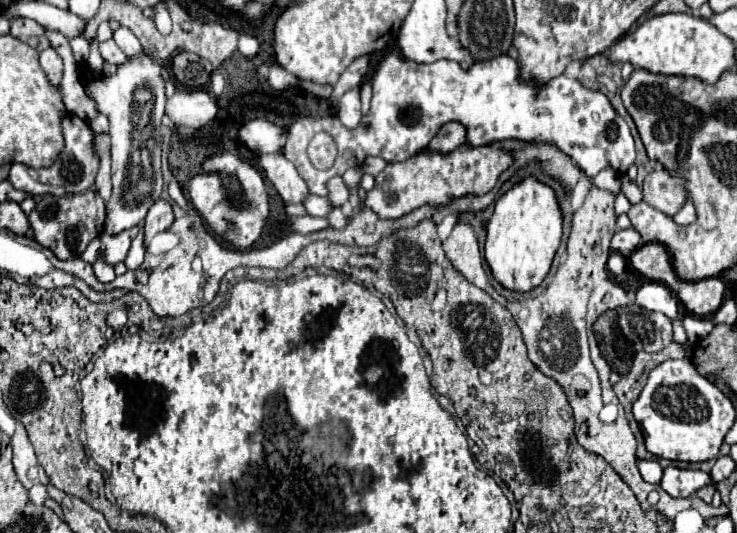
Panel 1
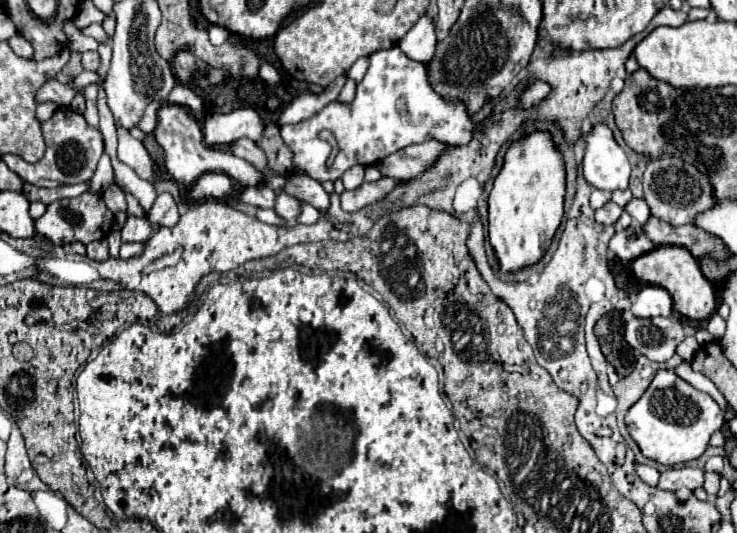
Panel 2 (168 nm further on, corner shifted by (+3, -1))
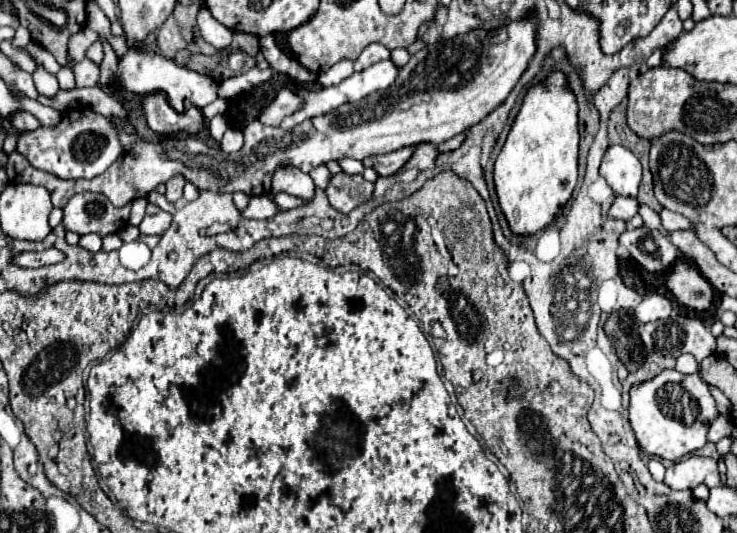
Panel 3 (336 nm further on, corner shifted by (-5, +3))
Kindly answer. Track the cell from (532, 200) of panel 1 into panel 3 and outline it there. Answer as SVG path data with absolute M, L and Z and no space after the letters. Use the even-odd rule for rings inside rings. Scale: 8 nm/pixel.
M552 73L544 85L532 87L522 103L520 113L508 133L508 139L494 165L494 183L500 209L514 235L534 235L546 229L562 215L564 205L572 197L578 179L578 105L576 97L566 89L562 73Z

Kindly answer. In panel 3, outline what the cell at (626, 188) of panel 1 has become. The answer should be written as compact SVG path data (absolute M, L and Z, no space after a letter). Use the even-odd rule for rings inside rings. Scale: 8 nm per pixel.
M662 209L658 215L660 215L664 231L668 231L668 233L676 231L676 229L692 229L692 223L684 215L680 215L680 213L672 213L668 209Z

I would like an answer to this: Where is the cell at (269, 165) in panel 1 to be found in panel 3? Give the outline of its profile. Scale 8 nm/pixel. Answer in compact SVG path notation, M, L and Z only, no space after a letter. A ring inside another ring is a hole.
M228 129L224 133L224 139L220 143L220 149L224 153L236 153L236 151L240 151L240 147L244 147L244 135L242 135L242 131Z

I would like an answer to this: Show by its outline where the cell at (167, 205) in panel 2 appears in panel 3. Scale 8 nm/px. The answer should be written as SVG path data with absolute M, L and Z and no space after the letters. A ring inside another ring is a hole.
M174 177L174 179L170 179L168 183L166 183L166 199L170 201L170 203L178 203L178 201L182 201L182 197L184 197L184 183L186 183L186 179L184 177Z

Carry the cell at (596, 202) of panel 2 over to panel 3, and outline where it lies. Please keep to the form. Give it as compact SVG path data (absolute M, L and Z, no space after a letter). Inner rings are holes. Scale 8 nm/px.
M622 195L614 197L614 203L608 209L608 215L622 221L630 221L636 213L638 213L638 201L632 197L622 197Z

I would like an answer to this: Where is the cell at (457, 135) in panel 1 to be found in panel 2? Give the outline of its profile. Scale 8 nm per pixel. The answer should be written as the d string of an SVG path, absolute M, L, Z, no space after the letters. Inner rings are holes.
M430 139L428 143L420 143L420 145L412 145L402 151L396 151L396 155L384 157L374 167L384 177L392 177L396 181L408 181L420 175L424 167L432 167L432 159L436 159L436 155L444 151L444 147L446 147L444 143L436 143L436 139Z

